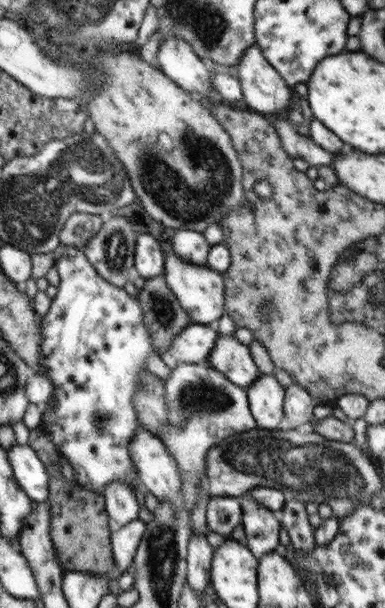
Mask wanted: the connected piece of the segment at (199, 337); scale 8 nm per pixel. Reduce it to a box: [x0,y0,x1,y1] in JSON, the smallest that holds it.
[161,322,218,369]

